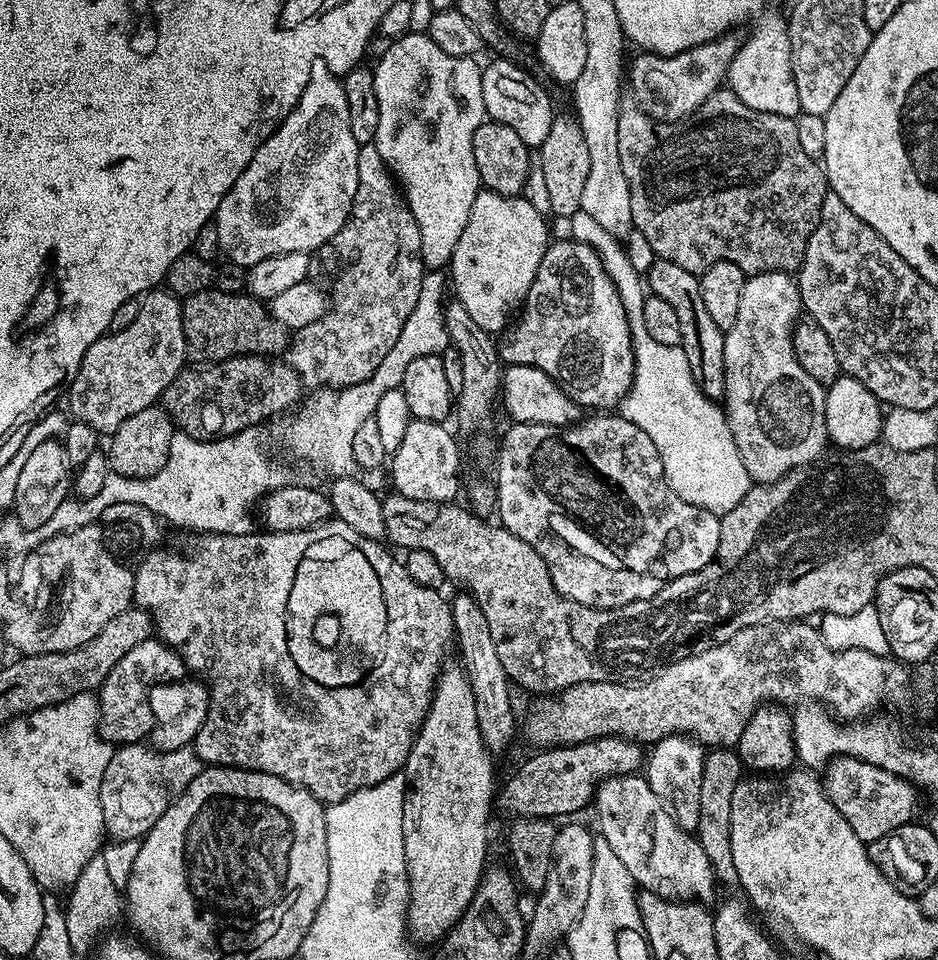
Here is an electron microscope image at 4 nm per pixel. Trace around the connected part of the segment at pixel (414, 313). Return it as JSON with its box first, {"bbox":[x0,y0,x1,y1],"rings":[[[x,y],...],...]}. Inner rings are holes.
{"bbox":[284,271,449,478],"rings":[[[425,271],[422,290],[418,294],[418,306],[410,310],[410,318],[406,318],[406,326],[398,342],[394,342],[390,354],[382,358],[382,363],[378,370],[374,370],[370,379],[339,390],[324,386],[313,391],[316,393],[309,398],[308,404],[306,400],[303,405],[304,412],[297,411],[297,416],[284,428],[284,444],[294,459],[301,460],[304,464],[313,464],[318,471],[329,472],[329,477],[332,478],[353,475],[352,447],[354,434],[358,434],[358,426],[375,417],[378,401],[387,392],[400,386],[402,378],[406,378],[406,369],[410,367],[410,362],[414,362],[414,358],[438,356],[449,347],[444,321],[444,288],[446,292],[446,276],[443,271]]]}

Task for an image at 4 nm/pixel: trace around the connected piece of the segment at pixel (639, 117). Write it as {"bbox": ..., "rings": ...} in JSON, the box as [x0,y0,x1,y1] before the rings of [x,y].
{"bbox":[618,86,830,274],"rings":[[[722,86],[698,110],[686,120],[675,123],[667,120],[652,120],[641,108],[636,106],[635,100],[628,98],[620,105],[618,114],[618,158],[622,161],[622,174],[626,174],[626,182],[630,186],[630,210],[632,211],[632,226],[635,231],[650,242],[657,257],[662,260],[672,260],[682,270],[701,273],[714,262],[734,262],[738,270],[746,274],[757,272],[787,272],[795,273],[804,260],[806,242],[814,230],[820,217],[822,202],[830,189],[824,175],[824,169],[817,161],[807,157],[798,143],[798,126],[791,116],[779,116],[769,112],[759,112],[746,106],[732,92],[731,87]]]}

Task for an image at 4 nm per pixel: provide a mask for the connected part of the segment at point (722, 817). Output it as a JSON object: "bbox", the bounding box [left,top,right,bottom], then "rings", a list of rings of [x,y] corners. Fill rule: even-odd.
{"bbox":[694,746,745,889],"rings":[[[716,746],[705,755],[699,791],[699,819],[694,835],[706,852],[706,858],[710,858],[710,866],[721,889],[735,889],[740,882],[738,870],[734,870],[734,850],[730,850],[730,802],[734,802],[734,790],[745,772],[739,751],[732,748]]]}

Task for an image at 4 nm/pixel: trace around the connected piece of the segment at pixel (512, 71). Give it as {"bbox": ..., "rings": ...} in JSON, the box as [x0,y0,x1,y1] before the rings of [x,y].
{"bbox":[480,58,554,149],"rings":[[[496,58],[493,64],[485,63],[480,77],[487,119],[510,126],[510,130],[514,130],[514,134],[518,134],[518,138],[522,138],[522,142],[527,144],[529,149],[539,149],[540,144],[546,142],[546,134],[550,134],[554,119],[552,100],[544,93],[543,86],[508,58]]]}

